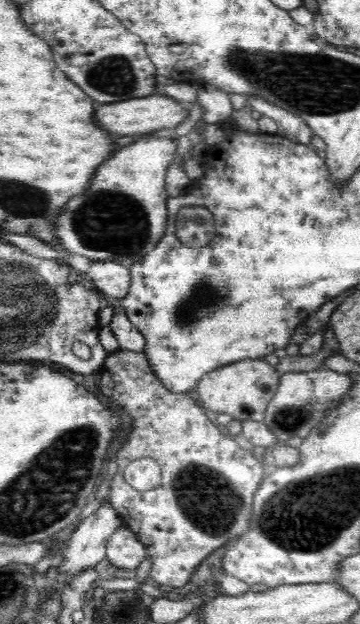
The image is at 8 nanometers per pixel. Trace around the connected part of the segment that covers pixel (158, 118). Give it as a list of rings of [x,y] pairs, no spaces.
[[[153,94],[119,102],[119,104],[101,104],[95,110],[95,120],[113,135],[129,136],[143,133],[170,133],[188,116],[188,105],[169,96]]]

